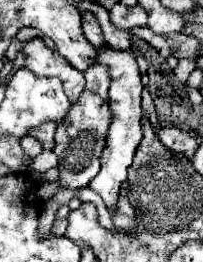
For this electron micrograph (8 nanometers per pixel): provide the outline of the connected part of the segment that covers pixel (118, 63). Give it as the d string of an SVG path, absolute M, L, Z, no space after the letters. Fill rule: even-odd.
M104 43L98 49L98 59L102 65L110 69L110 109L114 111L114 121L110 123L108 137L106 137L106 149L102 149L100 157L100 173L90 181L90 187L102 195L104 203L108 209L114 209L118 203L118 193L120 193L120 183L126 181L126 169L132 165L134 151L142 139L142 109L140 109L140 93L142 93L142 83L140 83L140 71L136 63L136 55L132 49L120 51L112 49L108 43Z

